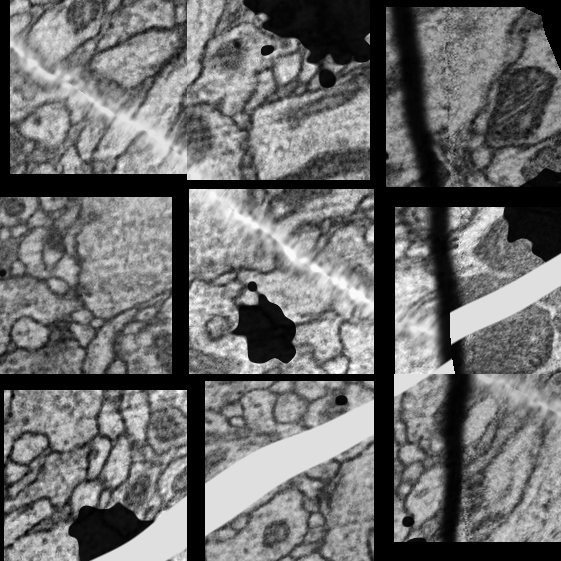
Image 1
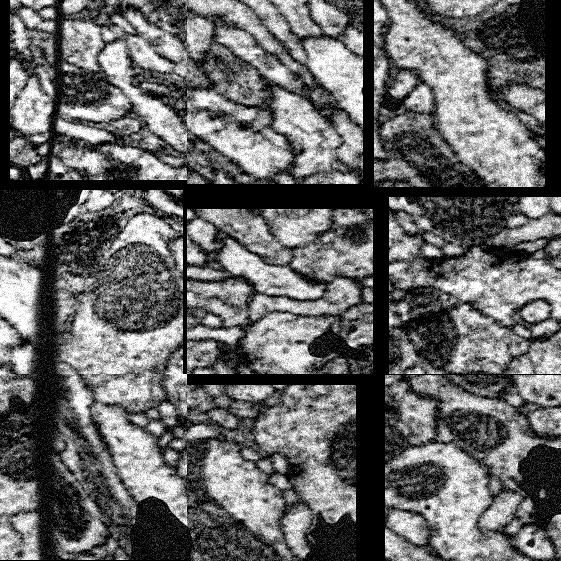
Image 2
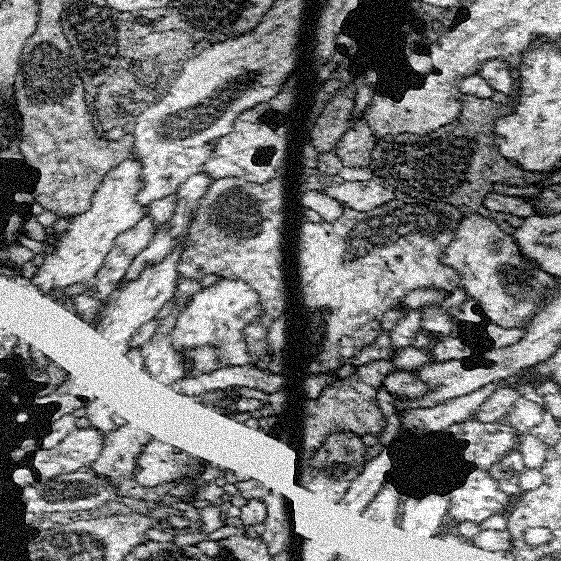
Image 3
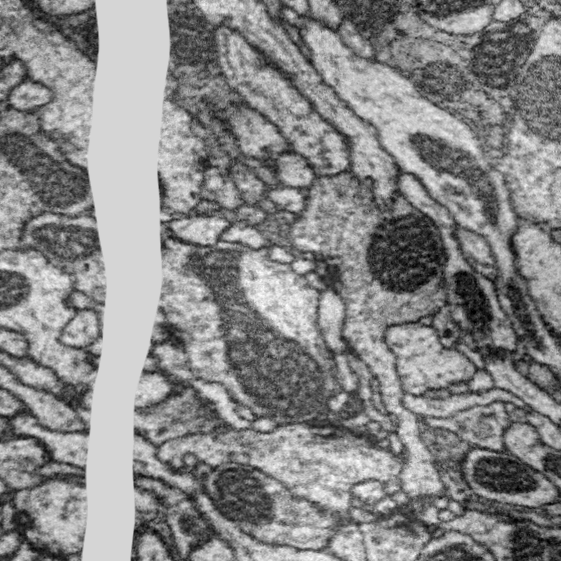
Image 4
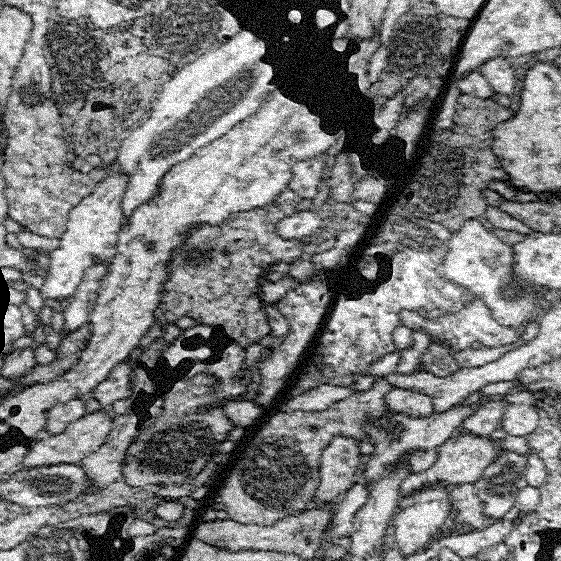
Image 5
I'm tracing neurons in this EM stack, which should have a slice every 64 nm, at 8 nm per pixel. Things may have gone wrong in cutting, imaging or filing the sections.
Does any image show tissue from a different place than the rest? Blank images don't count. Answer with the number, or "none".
1

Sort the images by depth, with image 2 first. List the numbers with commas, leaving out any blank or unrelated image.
2, 4, 3, 5

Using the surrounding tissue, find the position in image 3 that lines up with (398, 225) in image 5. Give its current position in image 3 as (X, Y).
(403, 210)

